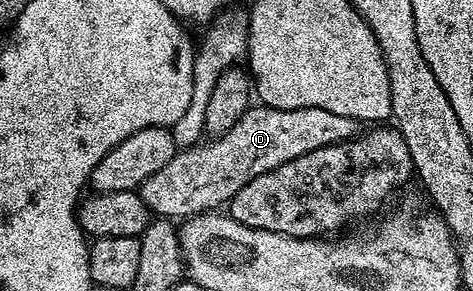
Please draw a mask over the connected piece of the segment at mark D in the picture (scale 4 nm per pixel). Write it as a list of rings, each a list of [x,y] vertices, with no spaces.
[[[258,104],[249,108],[235,127],[225,133],[202,140],[189,149],[178,149],[171,163],[148,177],[139,192],[150,214],[161,219],[184,219],[217,211],[228,206],[229,200],[243,191],[251,179],[275,167],[283,167],[283,163],[291,163],[291,159],[299,159],[299,155],[307,155],[307,151],[349,141],[358,133],[359,122],[355,119],[323,111],[323,107],[271,109]]]

